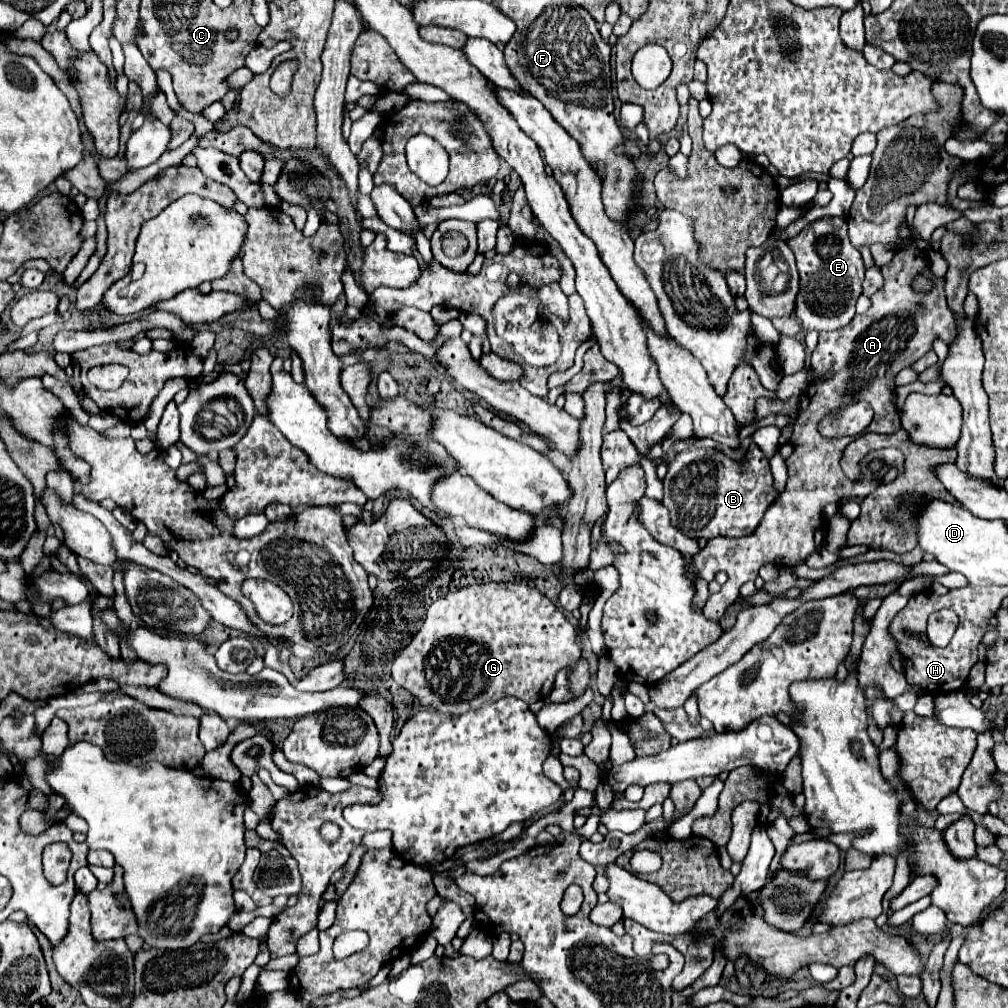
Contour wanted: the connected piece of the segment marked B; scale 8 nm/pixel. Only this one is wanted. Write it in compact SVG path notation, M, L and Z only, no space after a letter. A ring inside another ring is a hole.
M751 443L745 459L733 461L727 459L721 451L711 453L677 453L669 461L669 471L663 479L663 505L671 513L671 525L683 531L683 535L689 535L693 539L713 539L717 535L725 537L745 537L755 531L759 525L763 513L767 507L777 499L777 491L773 489L773 477L769 469L769 461L763 457L763 453L757 449L755 443Z

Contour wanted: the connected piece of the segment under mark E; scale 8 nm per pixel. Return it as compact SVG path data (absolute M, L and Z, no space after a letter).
M821 217L807 225L797 237L789 241L795 253L797 269L801 275L801 289L797 295L795 315L803 329L811 331L835 331L845 327L855 315L855 303L861 295L863 283L863 259L861 253L849 243L847 221L843 217Z

